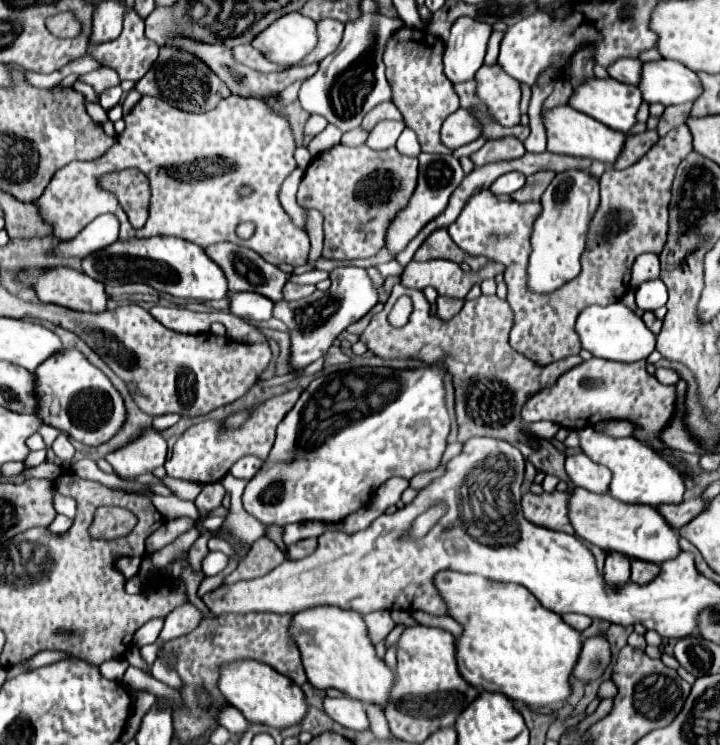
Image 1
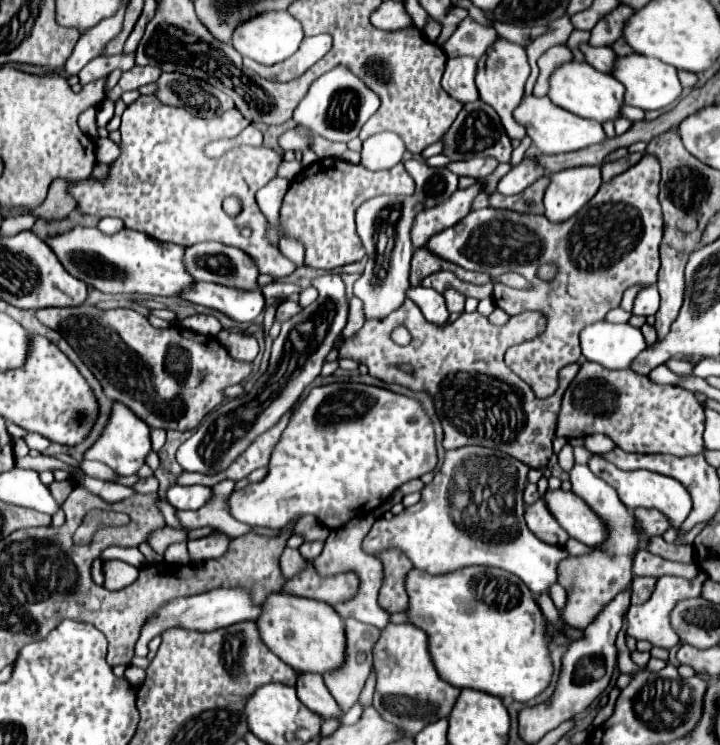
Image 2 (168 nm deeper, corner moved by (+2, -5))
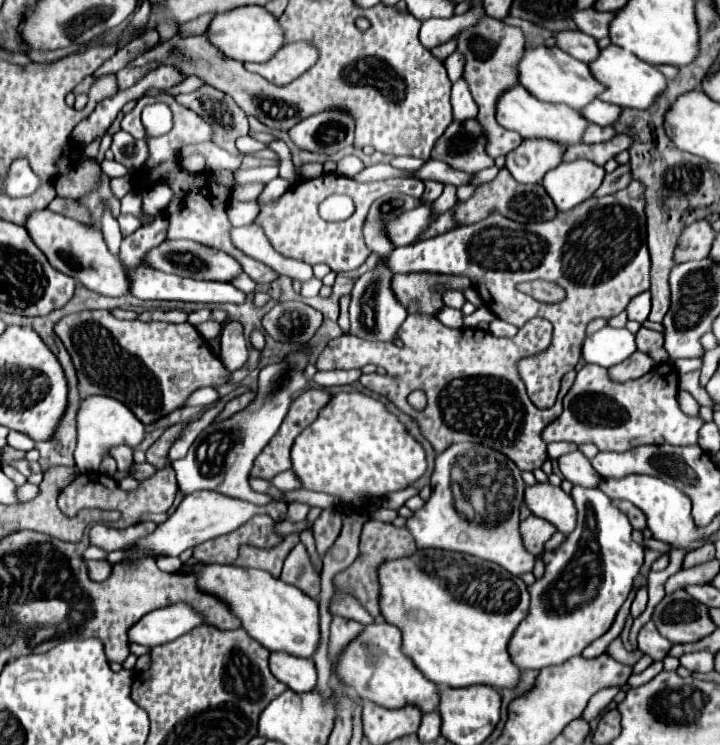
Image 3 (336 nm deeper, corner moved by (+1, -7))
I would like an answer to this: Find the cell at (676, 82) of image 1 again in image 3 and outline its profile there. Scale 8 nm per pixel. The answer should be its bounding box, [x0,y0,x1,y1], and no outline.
[589,45,667,109]

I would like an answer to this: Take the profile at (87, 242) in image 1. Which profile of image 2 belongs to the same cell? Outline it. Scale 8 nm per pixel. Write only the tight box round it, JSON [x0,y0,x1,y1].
[98,217,124,235]

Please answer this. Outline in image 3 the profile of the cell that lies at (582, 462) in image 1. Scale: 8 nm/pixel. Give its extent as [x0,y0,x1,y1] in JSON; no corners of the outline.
[509,487,643,669]

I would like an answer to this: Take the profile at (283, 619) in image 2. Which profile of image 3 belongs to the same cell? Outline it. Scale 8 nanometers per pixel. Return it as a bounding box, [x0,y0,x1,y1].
[189,565,319,657]

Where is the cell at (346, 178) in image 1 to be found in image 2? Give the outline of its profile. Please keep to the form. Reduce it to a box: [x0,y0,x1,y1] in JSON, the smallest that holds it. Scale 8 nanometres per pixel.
[280,157,414,271]

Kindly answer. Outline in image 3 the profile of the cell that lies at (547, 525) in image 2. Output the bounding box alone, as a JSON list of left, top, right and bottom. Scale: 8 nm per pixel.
[519,515,557,555]

